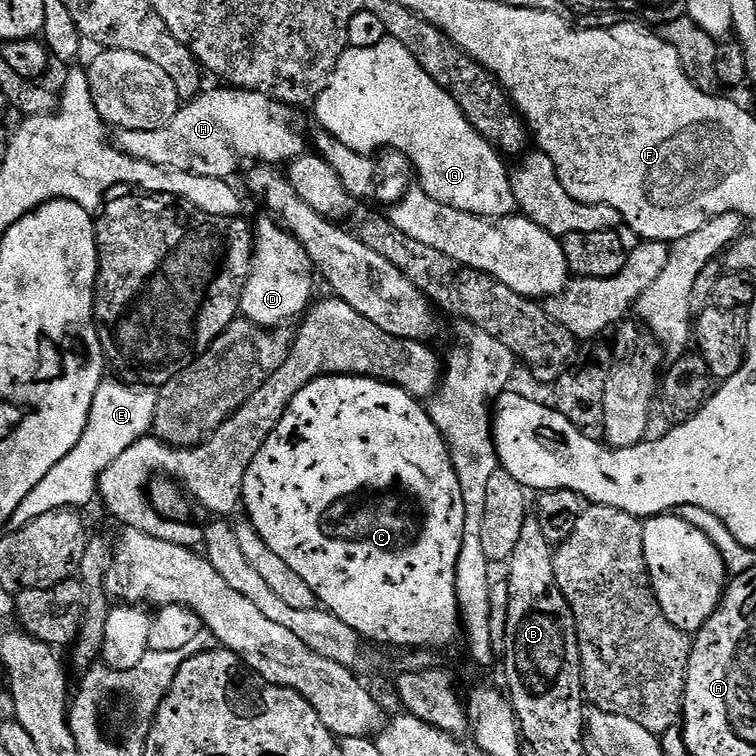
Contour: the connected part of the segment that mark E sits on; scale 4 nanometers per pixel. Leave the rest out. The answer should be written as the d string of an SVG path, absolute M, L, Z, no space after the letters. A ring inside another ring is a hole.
M119 378L105 379L100 385L98 394L94 394L94 406L90 410L90 418L86 422L86 430L82 438L78 438L78 446L30 490L28 499L13 516L15 525L29 524L34 518L42 518L42 514L57 512L59 508L84 510L84 507L98 496L100 475L106 470L114 458L120 457L126 446L134 446L143 436L152 432L152 423L156 413L157 393L151 387L141 386L135 382L125 382Z

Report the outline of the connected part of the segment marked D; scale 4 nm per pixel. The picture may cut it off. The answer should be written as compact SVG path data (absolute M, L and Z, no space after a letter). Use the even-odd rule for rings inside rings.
M267 219L254 224L252 269L240 295L240 316L260 328L275 330L291 325L291 320L299 321L309 311L314 269L302 242L275 219Z

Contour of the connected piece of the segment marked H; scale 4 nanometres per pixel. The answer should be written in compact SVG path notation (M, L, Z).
M219 87L213 92L201 91L158 130L117 131L114 136L116 147L142 162L154 162L154 166L219 180L232 178L240 168L240 160L280 166L305 155L304 140L292 129L288 121L289 109L285 105L261 92Z

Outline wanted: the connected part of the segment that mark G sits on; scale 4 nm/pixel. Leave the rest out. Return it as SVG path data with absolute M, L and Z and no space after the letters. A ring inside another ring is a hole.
M385 38L378 46L344 49L342 58L322 94L314 101L321 129L360 153L376 154L383 148L396 148L409 159L421 187L430 198L471 216L499 218L517 211L509 169L504 169L501 153L474 130L464 111L449 92L442 90L399 42Z

